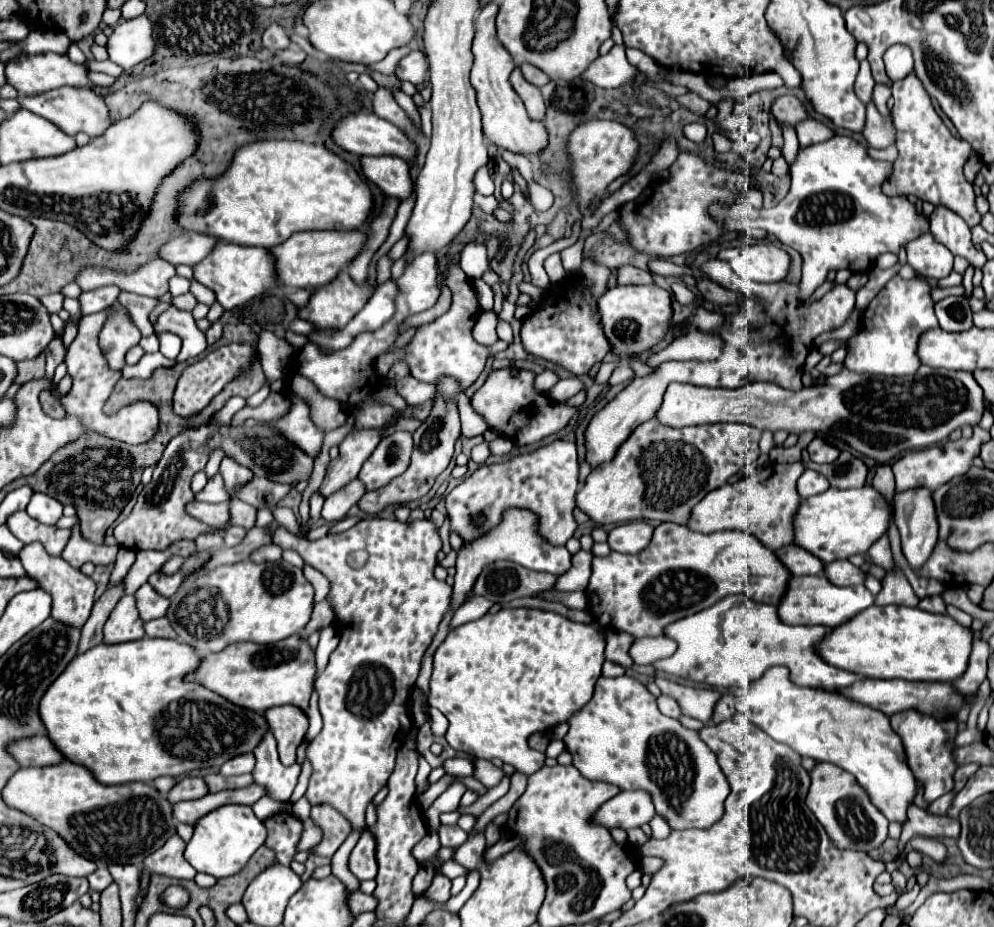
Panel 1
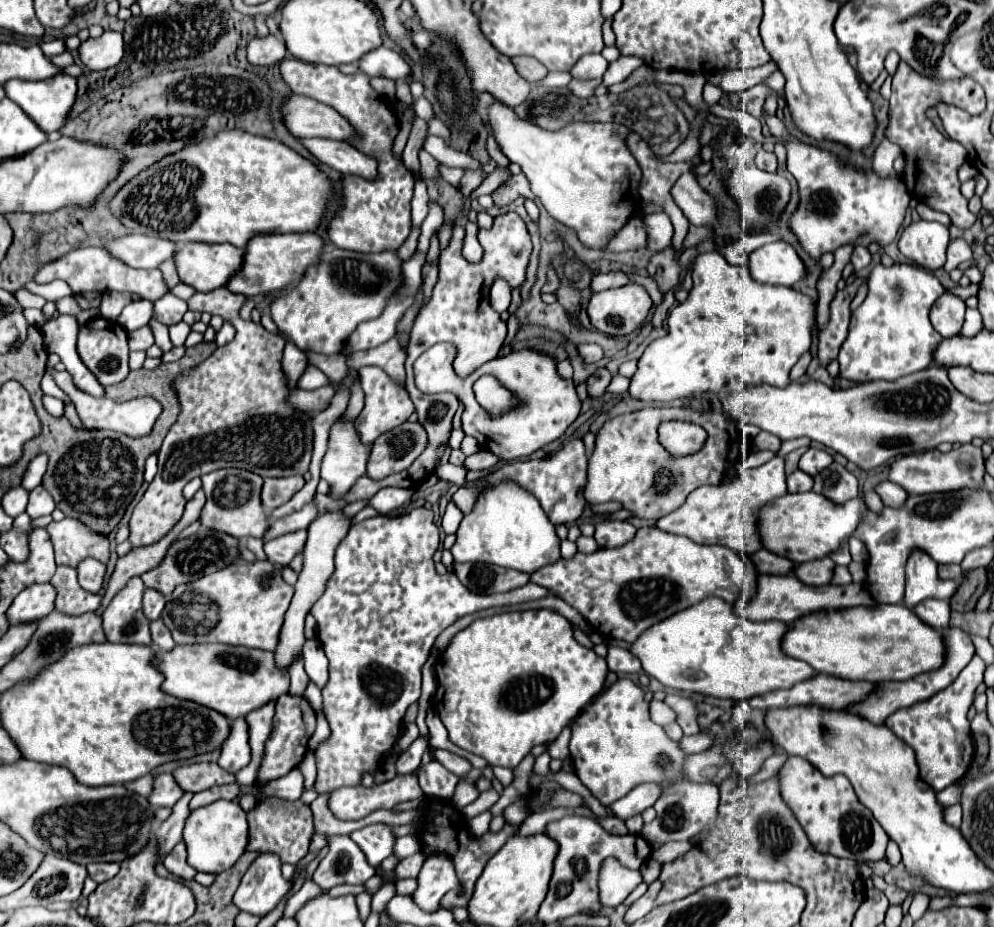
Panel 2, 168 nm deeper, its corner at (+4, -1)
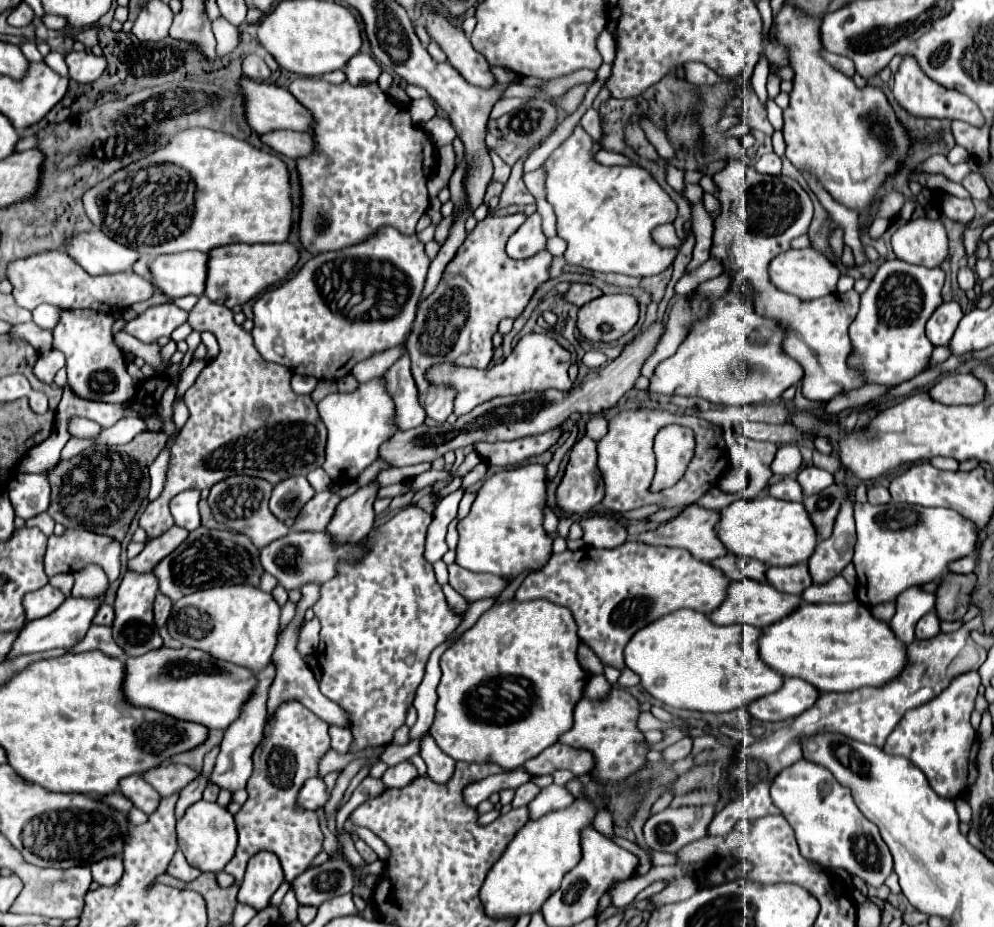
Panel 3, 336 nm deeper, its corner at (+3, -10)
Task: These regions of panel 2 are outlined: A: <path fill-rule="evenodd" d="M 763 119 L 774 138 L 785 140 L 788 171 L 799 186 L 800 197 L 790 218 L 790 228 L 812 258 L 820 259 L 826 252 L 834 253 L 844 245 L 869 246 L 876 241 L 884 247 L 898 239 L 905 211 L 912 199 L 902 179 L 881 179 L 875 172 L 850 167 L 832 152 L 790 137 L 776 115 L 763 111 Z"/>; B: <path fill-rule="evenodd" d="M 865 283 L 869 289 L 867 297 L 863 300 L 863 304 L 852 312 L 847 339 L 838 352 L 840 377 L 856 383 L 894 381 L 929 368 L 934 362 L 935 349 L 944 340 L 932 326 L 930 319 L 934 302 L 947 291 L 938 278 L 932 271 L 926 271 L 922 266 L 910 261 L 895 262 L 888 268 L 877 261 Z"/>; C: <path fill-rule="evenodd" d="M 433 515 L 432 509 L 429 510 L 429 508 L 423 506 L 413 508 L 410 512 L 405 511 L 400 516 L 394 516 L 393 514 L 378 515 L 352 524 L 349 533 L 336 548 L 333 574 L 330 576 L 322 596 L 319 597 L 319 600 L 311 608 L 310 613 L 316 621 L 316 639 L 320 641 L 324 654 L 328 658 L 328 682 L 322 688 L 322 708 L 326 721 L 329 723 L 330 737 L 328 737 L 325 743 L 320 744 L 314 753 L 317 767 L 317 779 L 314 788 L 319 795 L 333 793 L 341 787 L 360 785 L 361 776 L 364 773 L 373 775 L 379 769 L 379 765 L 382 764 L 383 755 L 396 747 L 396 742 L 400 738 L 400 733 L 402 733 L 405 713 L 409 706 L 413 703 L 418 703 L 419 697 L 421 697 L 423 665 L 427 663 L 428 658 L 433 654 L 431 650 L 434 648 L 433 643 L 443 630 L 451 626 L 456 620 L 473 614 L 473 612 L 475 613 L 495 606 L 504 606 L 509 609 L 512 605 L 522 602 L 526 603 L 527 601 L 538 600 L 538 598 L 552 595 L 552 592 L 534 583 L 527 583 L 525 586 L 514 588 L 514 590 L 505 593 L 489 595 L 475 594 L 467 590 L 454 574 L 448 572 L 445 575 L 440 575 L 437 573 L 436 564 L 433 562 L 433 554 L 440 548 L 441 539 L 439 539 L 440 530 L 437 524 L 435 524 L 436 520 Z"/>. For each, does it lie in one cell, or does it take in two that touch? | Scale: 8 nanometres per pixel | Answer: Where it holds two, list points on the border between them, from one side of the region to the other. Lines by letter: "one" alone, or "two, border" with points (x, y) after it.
A: one
B: one
C: one

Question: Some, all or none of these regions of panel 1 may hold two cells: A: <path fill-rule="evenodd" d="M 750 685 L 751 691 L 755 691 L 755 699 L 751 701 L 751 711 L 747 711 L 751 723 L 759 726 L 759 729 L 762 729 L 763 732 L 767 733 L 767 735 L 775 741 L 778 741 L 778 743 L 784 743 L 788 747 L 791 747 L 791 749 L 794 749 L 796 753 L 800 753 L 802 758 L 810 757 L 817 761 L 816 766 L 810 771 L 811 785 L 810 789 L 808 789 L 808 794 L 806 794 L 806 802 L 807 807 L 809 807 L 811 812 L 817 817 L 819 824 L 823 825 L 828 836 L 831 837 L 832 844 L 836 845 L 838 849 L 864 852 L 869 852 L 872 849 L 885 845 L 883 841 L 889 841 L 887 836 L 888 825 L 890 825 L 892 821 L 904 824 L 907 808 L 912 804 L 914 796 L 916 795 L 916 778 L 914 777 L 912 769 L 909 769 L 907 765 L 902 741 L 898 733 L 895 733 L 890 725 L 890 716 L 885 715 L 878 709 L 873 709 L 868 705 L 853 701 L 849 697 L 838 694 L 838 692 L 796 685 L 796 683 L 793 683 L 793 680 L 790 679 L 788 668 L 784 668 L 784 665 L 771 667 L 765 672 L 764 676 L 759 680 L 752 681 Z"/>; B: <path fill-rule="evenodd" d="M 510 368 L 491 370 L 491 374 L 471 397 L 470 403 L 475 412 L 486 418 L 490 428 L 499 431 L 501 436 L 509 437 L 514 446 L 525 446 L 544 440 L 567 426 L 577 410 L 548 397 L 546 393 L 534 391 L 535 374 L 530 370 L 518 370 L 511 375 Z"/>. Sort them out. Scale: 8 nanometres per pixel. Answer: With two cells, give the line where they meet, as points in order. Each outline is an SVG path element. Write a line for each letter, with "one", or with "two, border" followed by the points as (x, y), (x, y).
A: two, border (817, 762), (831, 762), (847, 770), (865, 791), (870, 802), (890, 821)
B: one

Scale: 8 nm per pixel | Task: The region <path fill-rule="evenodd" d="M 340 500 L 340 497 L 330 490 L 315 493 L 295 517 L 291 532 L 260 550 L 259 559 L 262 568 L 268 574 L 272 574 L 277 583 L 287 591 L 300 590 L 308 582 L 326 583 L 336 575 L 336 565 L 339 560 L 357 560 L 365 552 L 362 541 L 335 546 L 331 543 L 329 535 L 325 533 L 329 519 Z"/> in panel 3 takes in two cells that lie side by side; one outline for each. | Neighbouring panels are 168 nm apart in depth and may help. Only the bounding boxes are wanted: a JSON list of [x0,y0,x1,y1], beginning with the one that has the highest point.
[[291,490,340,532],[260,530,365,591]]

